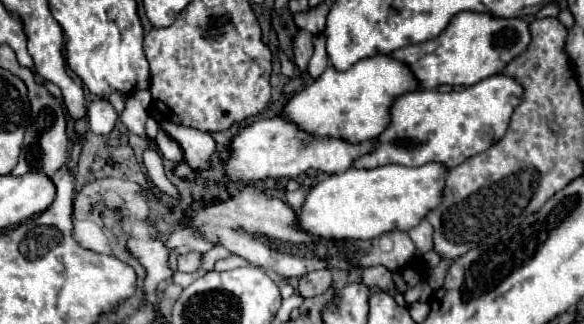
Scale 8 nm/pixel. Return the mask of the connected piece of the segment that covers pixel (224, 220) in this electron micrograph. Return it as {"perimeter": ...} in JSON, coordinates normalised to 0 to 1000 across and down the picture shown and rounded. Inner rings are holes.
{"perimeter":[[[432,574],[414,580],[401,611],[387,623],[373,623],[360,642],[332,636],[325,698],[349,710],[360,747],[380,753],[397,784],[421,796],[432,821],[469,833],[486,858],[510,858],[548,827],[606,833],[606,827],[634,827],[647,815],[661,827],[688,827],[705,796],[723,790],[695,716],[668,716],[630,747],[620,741],[579,747],[579,741],[555,741],[548,728],[538,728],[510,698],[507,654],[490,623],[476,611],[459,611]]]}

